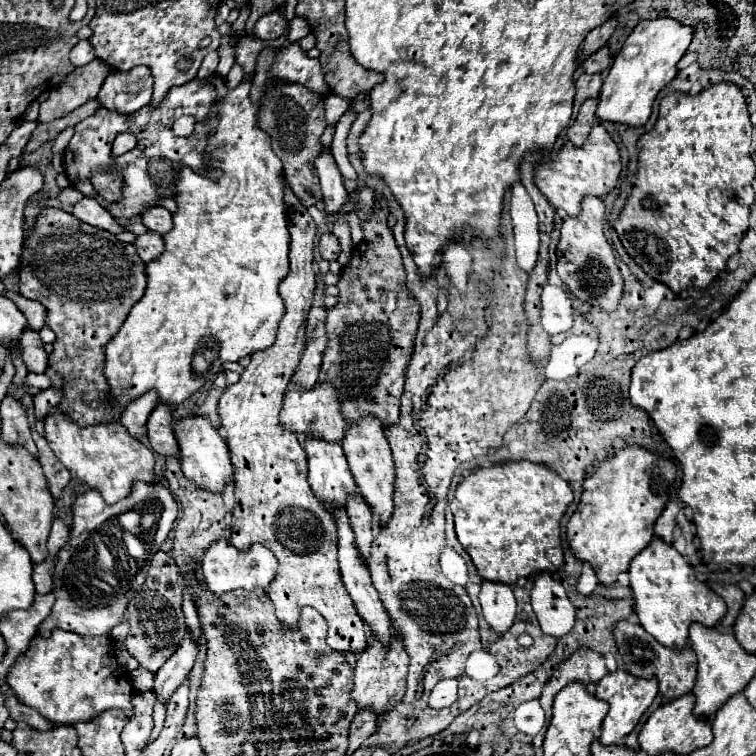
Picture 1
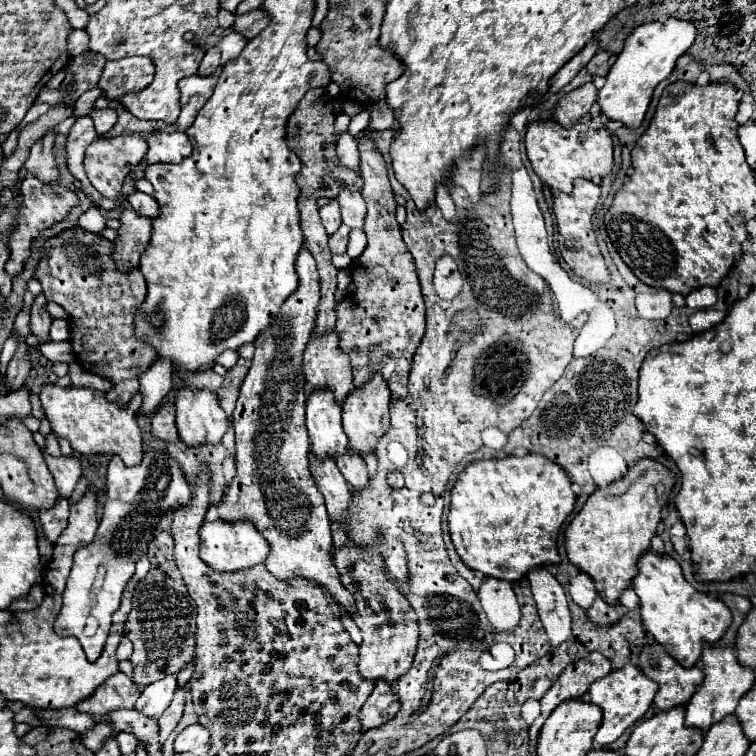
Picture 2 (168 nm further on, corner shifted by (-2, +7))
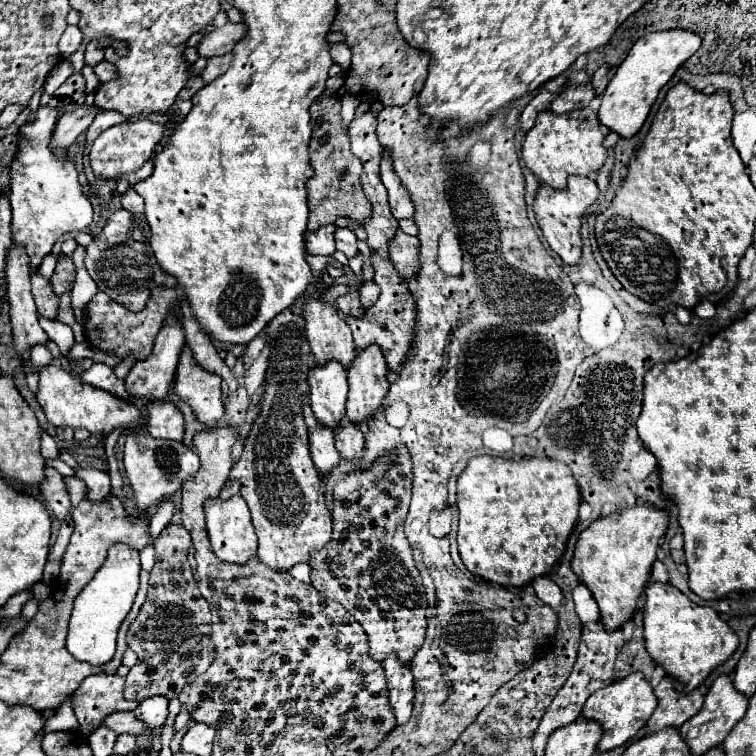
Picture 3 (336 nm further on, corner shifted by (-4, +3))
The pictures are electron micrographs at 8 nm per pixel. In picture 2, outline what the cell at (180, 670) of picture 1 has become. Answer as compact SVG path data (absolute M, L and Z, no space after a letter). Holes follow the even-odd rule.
M177 673L161 679L161 681L155 681L155 683L147 685L143 689L141 697L137 699L135 709L139 713L145 713L147 717L157 719L169 707L175 689L177 689Z

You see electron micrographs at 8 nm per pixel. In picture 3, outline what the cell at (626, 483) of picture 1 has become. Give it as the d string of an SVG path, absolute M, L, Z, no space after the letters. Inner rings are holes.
M635 505L593 521L581 533L571 567L581 583L593 593L601 611L601 623L609 631L617 631L637 611L637 599L645 591L667 527L669 517L665 511L651 505Z

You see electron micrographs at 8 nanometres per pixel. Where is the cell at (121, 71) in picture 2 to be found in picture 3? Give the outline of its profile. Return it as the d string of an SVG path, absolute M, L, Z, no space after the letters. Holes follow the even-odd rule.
M101 61L99 65L93 67L93 71L95 71L95 75L99 77L101 83L107 83L107 81L111 81L115 77L115 69L113 69L113 65L109 61Z

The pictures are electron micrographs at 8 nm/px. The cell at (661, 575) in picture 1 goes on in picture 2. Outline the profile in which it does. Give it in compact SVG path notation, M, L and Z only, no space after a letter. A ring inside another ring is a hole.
M647 551L639 557L637 567L639 571L633 579L633 589L639 597L645 629L681 665L695 665L701 657L703 641L709 641L711 645L717 643L725 629L731 625L729 607L723 601L713 599L707 593L697 591L691 583L687 583L681 565L669 555L657 555L653 551Z

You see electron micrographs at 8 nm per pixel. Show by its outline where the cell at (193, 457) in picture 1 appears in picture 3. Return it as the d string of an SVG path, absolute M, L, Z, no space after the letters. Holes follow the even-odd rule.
M187 345L179 355L179 365L175 371L175 393L193 407L197 419L205 425L215 425L223 417L221 377L199 369Z

